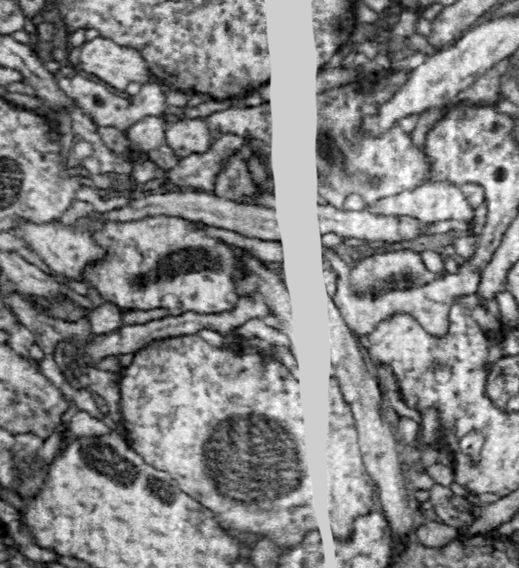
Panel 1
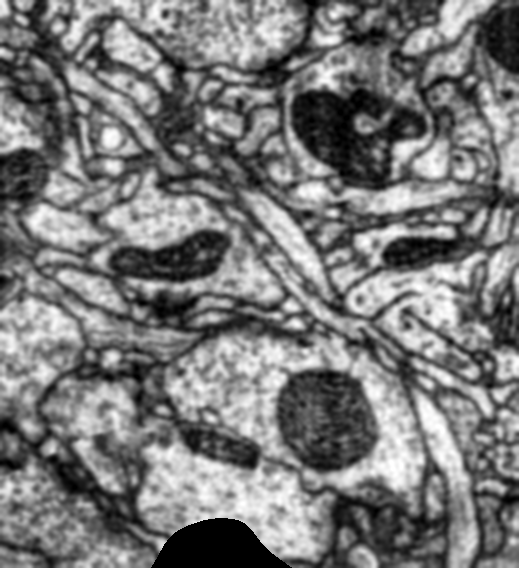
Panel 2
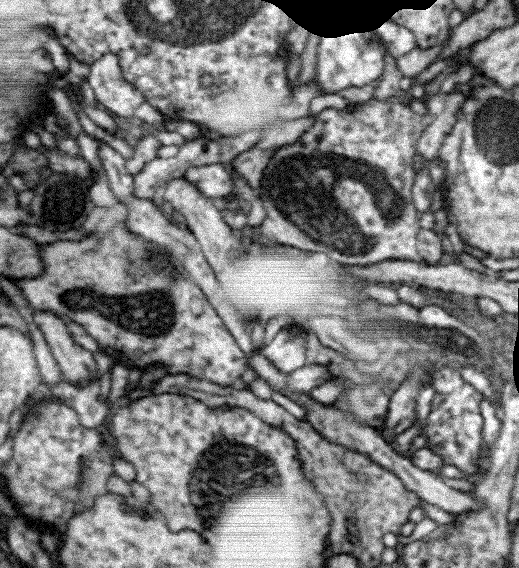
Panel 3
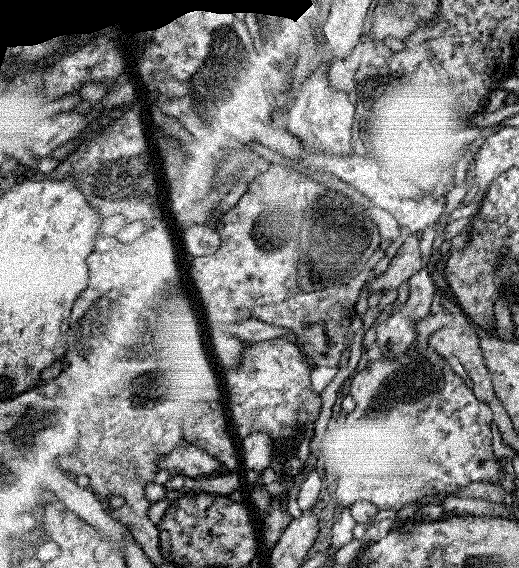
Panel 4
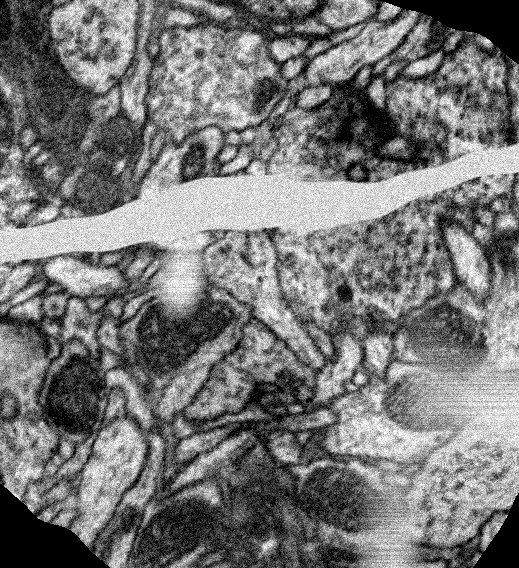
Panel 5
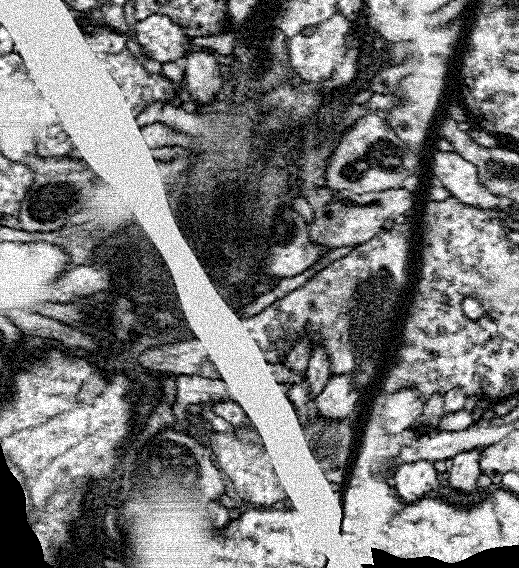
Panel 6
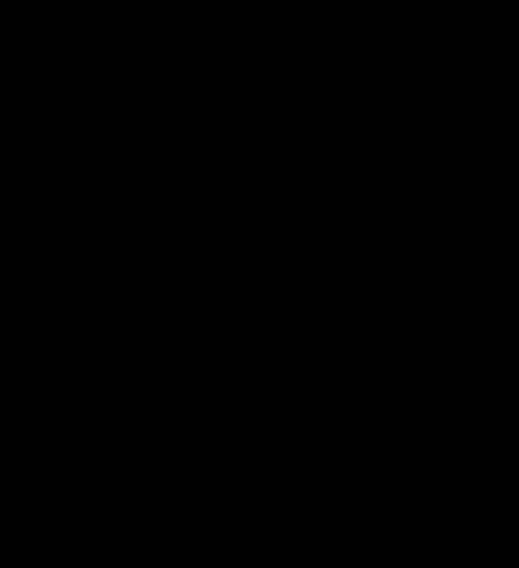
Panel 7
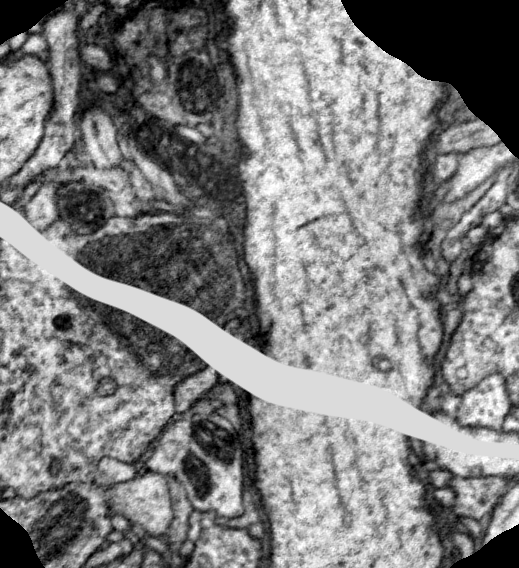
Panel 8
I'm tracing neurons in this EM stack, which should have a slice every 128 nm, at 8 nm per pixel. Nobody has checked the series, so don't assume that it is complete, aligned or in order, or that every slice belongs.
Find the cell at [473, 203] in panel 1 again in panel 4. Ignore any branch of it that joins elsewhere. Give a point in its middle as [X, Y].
[362, 511]

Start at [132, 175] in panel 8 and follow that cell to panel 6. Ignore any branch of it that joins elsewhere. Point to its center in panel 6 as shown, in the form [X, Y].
[319, 371]

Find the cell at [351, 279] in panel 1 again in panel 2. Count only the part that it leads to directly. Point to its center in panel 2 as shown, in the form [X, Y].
[397, 246]

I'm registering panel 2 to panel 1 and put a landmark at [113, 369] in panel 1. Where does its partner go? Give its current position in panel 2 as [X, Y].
[153, 352]

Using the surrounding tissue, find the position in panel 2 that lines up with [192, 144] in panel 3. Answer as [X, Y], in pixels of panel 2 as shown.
[214, 93]

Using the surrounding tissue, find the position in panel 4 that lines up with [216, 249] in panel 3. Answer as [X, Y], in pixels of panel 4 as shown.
[352, 295]

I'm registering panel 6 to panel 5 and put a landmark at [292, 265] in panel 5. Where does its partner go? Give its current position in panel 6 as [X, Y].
[366, 260]

